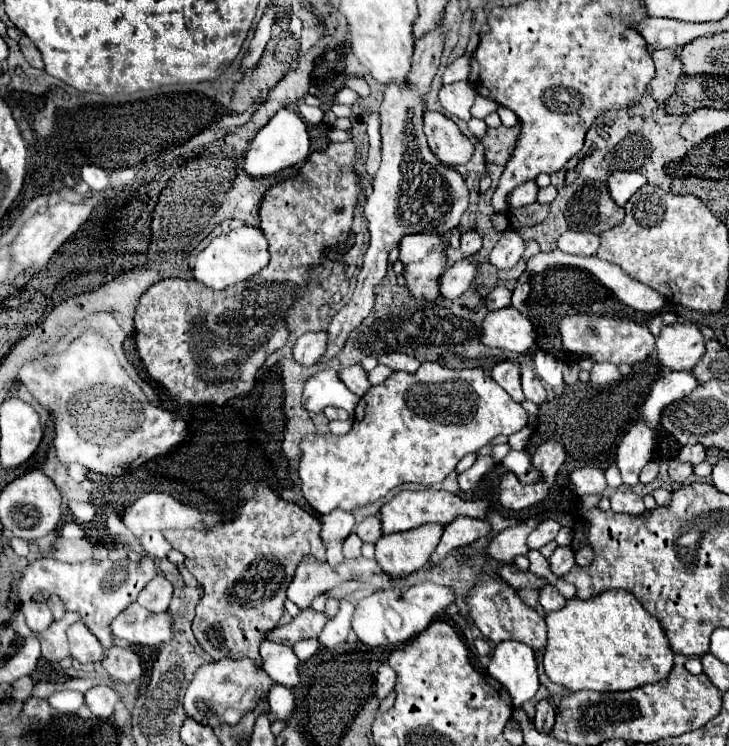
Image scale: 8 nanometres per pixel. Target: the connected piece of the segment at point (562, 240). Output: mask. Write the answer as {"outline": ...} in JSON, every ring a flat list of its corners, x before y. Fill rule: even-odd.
{"outline":[[566,231,558,237,558,249,572,255,594,255,598,245,600,245,600,237,588,231,586,233]]}

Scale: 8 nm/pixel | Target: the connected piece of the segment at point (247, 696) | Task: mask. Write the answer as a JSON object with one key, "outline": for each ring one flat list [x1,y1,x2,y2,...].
{"outline":[[252,659,214,661,196,671,184,695,184,709,188,717,196,719,202,725,210,727,216,727,220,723,236,725,244,713,256,709,260,699,268,697,270,687,272,679,268,679,268,675,264,675,264,669,258,667,256,661]]}

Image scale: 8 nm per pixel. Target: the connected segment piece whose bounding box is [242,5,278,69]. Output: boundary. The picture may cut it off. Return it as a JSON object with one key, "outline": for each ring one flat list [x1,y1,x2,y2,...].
{"outline":[[268,5,258,27,256,27,256,33,254,33,254,39,250,43,250,49,246,51,244,59,242,59,242,65,244,69,252,69,258,59,262,57,262,51,266,47,266,43,270,41,270,35,272,35,272,25,276,23,276,15,278,15,278,7,276,5]]}

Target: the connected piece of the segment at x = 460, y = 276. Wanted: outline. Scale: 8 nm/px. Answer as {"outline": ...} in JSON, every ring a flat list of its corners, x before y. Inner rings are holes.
{"outline":[[468,259,456,261,452,267,446,269,446,273,440,279,440,293,446,299,460,297,466,289,470,289,476,275,476,265]]}

